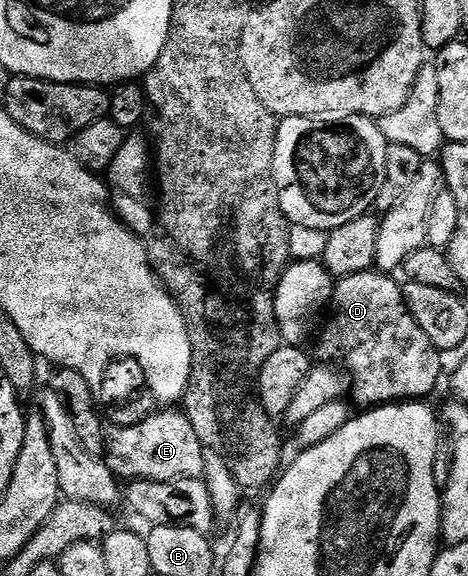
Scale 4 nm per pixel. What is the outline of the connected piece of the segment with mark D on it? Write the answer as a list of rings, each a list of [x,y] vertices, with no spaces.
[[[370,271],[368,273],[356,273],[355,275],[347,275],[340,278],[333,287],[333,299],[331,308],[328,310],[327,316],[324,318],[325,330],[321,333],[321,338],[317,341],[317,353],[322,362],[332,363],[334,366],[340,367],[348,376],[353,376],[353,383],[351,379],[351,393],[353,389],[354,406],[365,405],[361,407],[376,407],[378,405],[392,405],[403,401],[415,401],[418,399],[428,398],[428,393],[432,391],[437,385],[437,380],[442,380],[440,369],[440,355],[439,350],[435,347],[435,343],[431,343],[431,339],[427,339],[427,334],[423,332],[423,327],[419,327],[419,323],[415,323],[415,319],[411,315],[411,311],[405,305],[405,290],[399,284],[397,286],[396,276],[390,275],[385,271]]]

